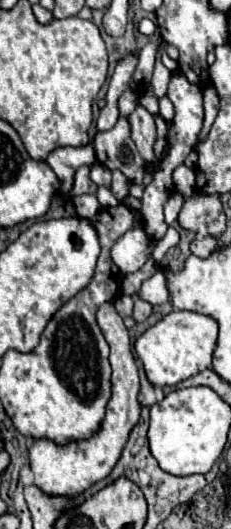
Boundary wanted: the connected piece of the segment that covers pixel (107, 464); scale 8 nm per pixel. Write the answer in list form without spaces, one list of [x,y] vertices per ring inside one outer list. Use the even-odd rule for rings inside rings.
[[[113,300],[99,306],[97,324],[111,348],[109,360],[111,360],[111,368],[113,368],[113,376],[111,376],[113,394],[111,394],[111,400],[107,402],[105,418],[99,426],[99,430],[91,438],[81,440],[81,442],[67,442],[65,446],[57,446],[55,442],[49,442],[49,438],[33,440],[33,446],[29,450],[31,470],[35,474],[33,482],[47,494],[75,496],[75,494],[87,490],[97,480],[103,480],[113,470],[115,462],[119,460],[119,456],[125,448],[125,442],[141,414],[141,404],[137,400],[137,394],[139,394],[137,366],[135,366],[133,354],[131,354],[131,342],[129,342],[127,328],[125,328],[121,316],[117,314]]]

